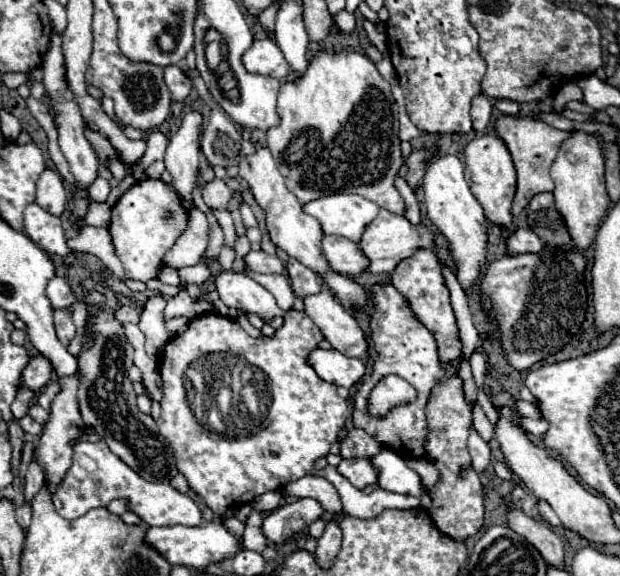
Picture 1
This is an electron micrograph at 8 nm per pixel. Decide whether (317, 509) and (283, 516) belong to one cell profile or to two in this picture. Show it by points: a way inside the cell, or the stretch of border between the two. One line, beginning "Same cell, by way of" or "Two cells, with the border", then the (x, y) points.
Same cell, by way of (300, 509)

